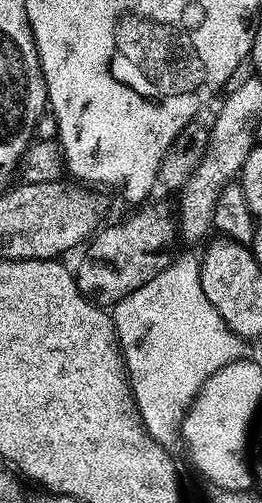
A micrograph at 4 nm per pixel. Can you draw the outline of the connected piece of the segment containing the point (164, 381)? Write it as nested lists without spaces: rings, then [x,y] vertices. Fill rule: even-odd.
[[[195,254],[169,258],[157,275],[122,297],[110,314],[138,413],[142,413],[150,437],[164,446],[173,446],[184,412],[192,406],[200,388],[218,369],[245,358],[245,340],[230,330],[202,293],[200,261]]]

